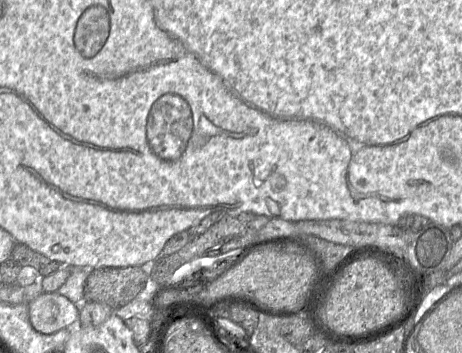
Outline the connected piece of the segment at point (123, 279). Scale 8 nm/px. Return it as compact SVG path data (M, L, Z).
M102 267L88 270L84 302L108 305L112 310L131 302L145 287L147 267Z

